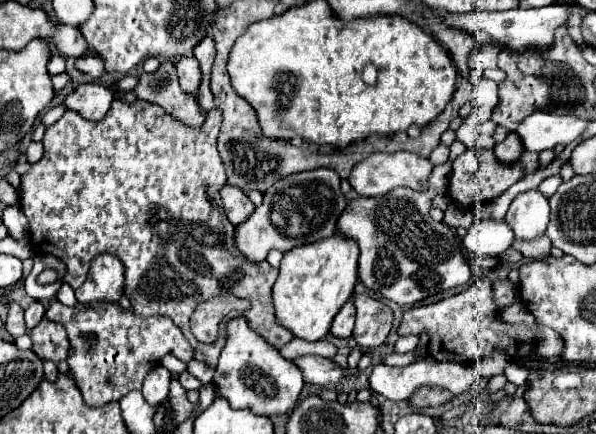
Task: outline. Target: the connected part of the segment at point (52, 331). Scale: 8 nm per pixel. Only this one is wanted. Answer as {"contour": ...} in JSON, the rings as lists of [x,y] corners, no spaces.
{"contour":[[[42,318],[40,324],[32,330],[32,350],[42,358],[42,360],[66,360],[68,358],[68,336],[66,330],[62,328],[62,324],[50,322],[48,318]]]}

